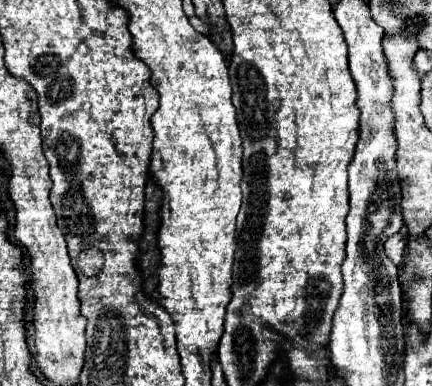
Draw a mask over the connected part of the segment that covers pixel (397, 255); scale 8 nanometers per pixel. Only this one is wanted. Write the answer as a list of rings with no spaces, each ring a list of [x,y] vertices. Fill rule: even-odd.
[[[402,232],[390,236],[386,242],[384,242],[384,250],[386,250],[386,256],[396,264],[400,266],[404,262],[404,254],[406,254],[406,236]]]

